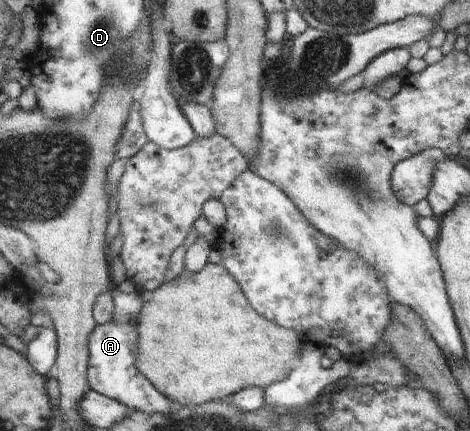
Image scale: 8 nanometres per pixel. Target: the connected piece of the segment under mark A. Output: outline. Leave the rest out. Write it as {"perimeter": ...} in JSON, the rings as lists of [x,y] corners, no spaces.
{"perimeter":[[[133,322],[129,324],[96,324],[89,334],[87,377],[89,387],[105,397],[126,405],[131,410],[139,410],[147,415],[168,414],[176,406],[137,369],[138,331]]]}

